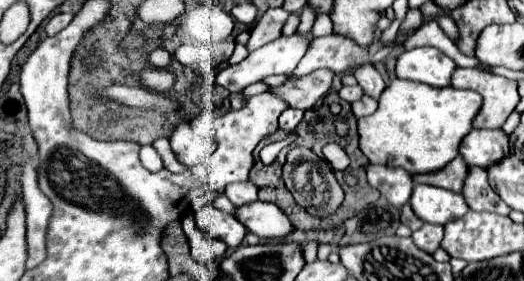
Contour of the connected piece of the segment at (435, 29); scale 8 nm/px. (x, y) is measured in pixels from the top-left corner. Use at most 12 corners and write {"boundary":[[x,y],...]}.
{"boundary":[[436,21],[424,23],[406,49],[420,45],[438,47],[458,67],[480,65],[476,57],[464,57]]}

